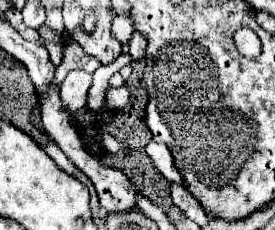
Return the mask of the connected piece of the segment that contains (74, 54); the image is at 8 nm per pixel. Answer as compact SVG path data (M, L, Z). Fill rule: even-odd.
M72 40L72 42L66 42L66 46L64 46L64 66L58 66L58 68L56 68L56 80L54 80L54 82L60 86L62 80L66 78L66 74L68 74L70 70L94 72L98 66L100 66L100 64L98 64L92 56L88 56L88 54L82 50L82 46L78 46L74 40Z

